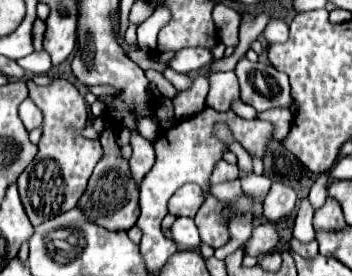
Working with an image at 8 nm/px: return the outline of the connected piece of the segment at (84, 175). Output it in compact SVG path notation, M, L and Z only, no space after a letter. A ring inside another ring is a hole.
M27 80L29 98L43 112L43 136L39 140L37 156L19 176L17 188L31 224L39 226L41 222L77 206L95 164L103 158L103 146L99 139L81 138L75 132L87 122L87 102L73 84L67 80L53 80L47 86L37 86L33 80Z

